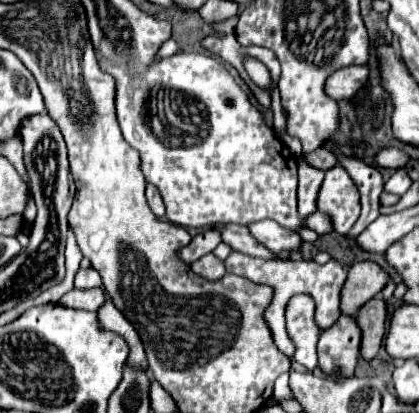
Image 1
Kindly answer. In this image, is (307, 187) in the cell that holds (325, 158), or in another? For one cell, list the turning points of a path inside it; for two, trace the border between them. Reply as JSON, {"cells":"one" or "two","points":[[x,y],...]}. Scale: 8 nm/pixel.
{"cells":"two","points":[[301,157],[310,166],[316,167],[318,170],[321,171],[325,171]]}

